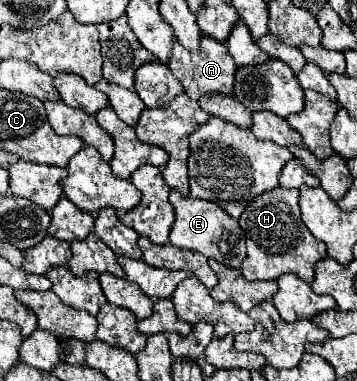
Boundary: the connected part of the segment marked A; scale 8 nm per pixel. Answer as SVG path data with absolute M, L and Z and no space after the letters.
M201 37L201 51L187 51L177 39L171 51L171 59L169 59L169 69L173 71L173 75L183 83L185 93L197 101L199 97L205 97L207 93L223 93L233 97L233 83L235 83L235 71L237 65L231 59L229 51L225 45L221 45L219 41L211 39L211 37Z

